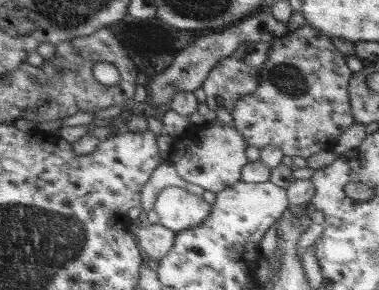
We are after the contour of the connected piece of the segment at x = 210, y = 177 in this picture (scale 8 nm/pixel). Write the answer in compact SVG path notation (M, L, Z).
M215 121L188 128L182 137L175 139L168 158L186 182L218 194L242 180L242 169L250 162L246 157L246 146L245 137L238 128Z

